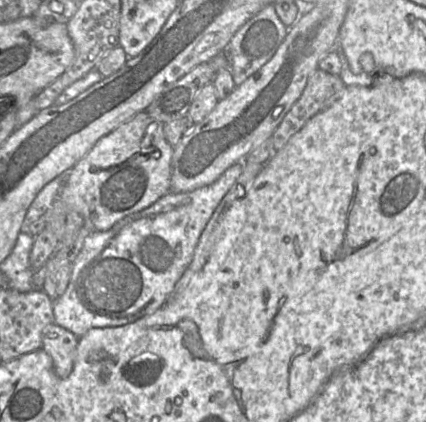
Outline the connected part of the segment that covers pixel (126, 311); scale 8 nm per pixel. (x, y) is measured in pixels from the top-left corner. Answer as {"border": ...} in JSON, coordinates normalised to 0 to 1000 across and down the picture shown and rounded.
{"border":[[[556,384],[488,441],[448,455],[399,453],[354,488],[293,512],[258,545],[214,550],[169,626],[155,690],[124,711],[127,765],[192,799],[211,780],[289,773],[378,732],[451,618],[488,524],[568,400],[568,384]]]}

